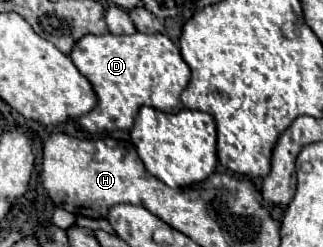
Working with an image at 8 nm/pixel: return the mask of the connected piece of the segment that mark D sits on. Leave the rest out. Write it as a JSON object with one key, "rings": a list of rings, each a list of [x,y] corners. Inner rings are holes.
{"rings":[[[85,34],[71,52],[71,60],[79,72],[93,84],[99,104],[85,116],[77,118],[75,124],[91,134],[129,130],[133,126],[137,110],[147,104],[161,112],[179,112],[183,108],[181,92],[189,82],[191,68],[181,58],[179,48],[165,34],[143,34],[131,36],[113,34]]]}

